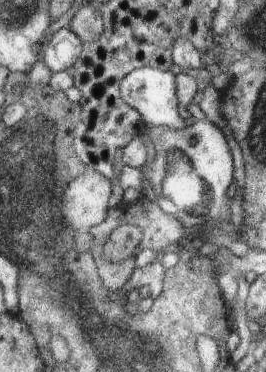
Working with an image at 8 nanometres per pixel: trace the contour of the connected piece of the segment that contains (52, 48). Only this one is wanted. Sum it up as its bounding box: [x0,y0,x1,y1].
[42,28,83,74]

